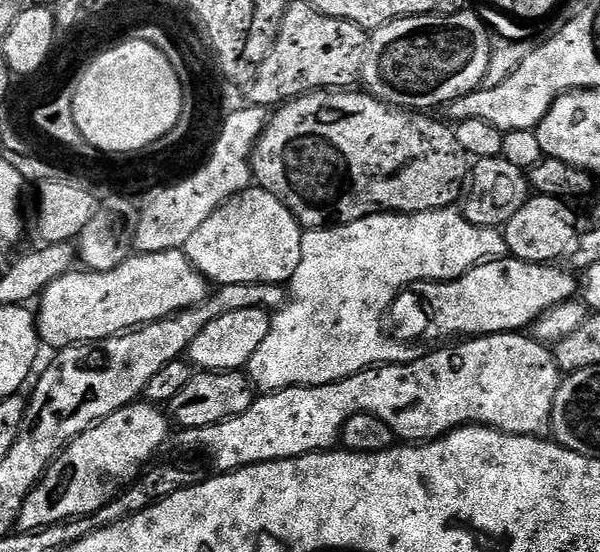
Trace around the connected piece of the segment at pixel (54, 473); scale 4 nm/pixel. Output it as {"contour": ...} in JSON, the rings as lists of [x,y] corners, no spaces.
{"contour":[[[137,400],[106,416],[97,426],[82,432],[48,465],[44,477],[26,496],[26,504],[22,504],[20,513],[19,529],[38,530],[41,526],[58,524],[71,518],[85,518],[101,510],[163,448],[168,438],[168,426],[169,415],[159,405]]]}

